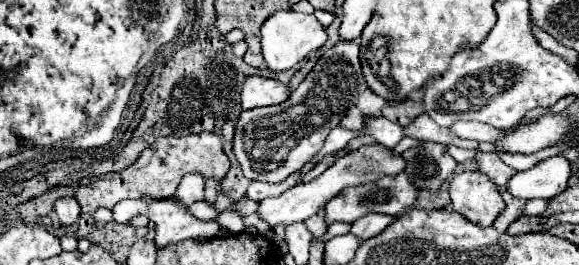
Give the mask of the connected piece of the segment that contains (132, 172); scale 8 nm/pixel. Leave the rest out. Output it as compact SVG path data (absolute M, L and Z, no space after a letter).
M195 133L185 137L161 137L151 147L147 147L141 157L123 171L109 175L93 175L85 177L79 183L75 193L83 213L95 213L99 207L113 209L113 205L121 199L138 199L149 195L156 200L167 199L175 193L183 175L199 171L205 177L217 177L219 181L229 171L229 159L223 151L223 143L219 135L213 133Z

